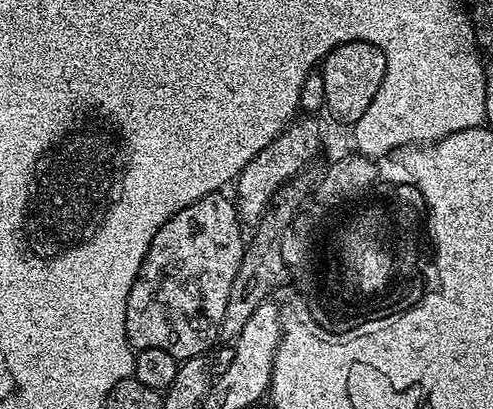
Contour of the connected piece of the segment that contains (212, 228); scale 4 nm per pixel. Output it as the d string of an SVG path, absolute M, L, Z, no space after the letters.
M222 191L177 210L153 234L153 242L149 242L149 250L141 262L141 270L129 290L127 309L125 310L125 330L127 342L132 349L156 348L169 350L176 360L182 362L202 357L211 343L216 343L222 315L225 314L226 300L233 286L233 278L237 274L237 266L243 257L245 232L241 227L239 210L234 199Z

